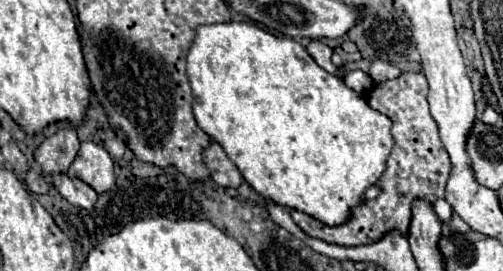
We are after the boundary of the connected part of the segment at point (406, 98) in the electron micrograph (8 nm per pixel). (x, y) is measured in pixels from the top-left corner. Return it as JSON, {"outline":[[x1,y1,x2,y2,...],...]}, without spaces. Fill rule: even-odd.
{"outline":[[404,72,402,76,376,84,368,94,368,104,386,114,392,120,392,136,394,136,394,148,388,158,388,168,380,178,382,194,374,202,364,202,360,208,354,210,354,216,344,226,326,226,318,222,316,218,290,210,292,220,298,224,302,232,306,232,312,238,324,240,328,244,340,244,340,246,360,246,364,242,372,242,372,238,380,238,388,226,400,226,404,234,408,232,408,218,410,218,410,206,414,198,428,198,430,202,444,198,444,188,452,170,448,152,444,150,444,144,438,136,438,126,428,110,428,82,424,74]]}

